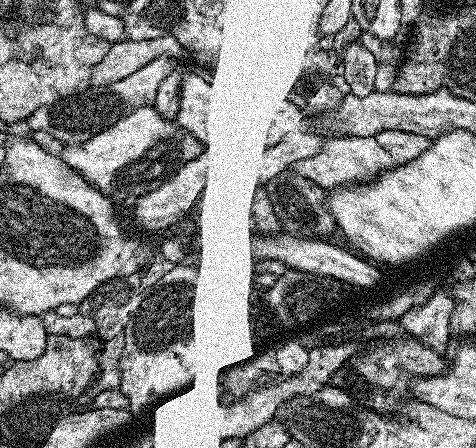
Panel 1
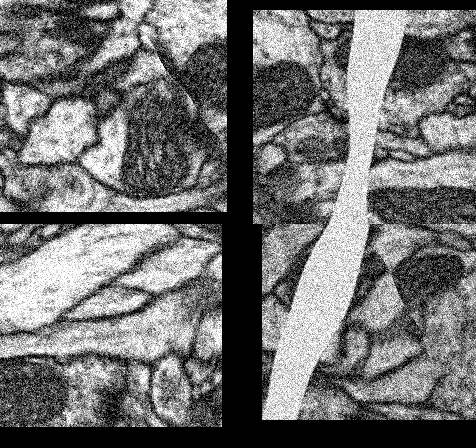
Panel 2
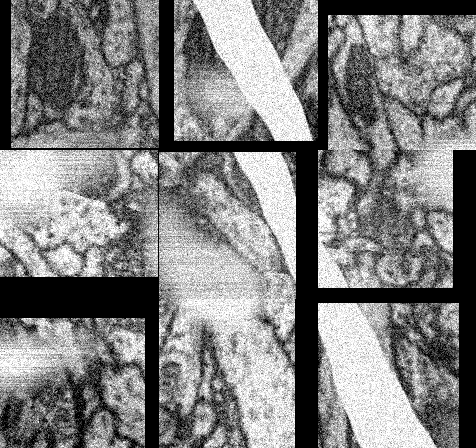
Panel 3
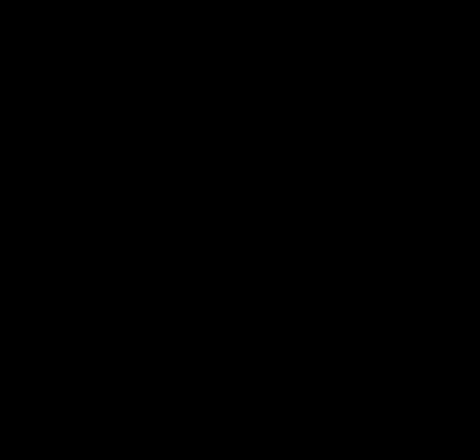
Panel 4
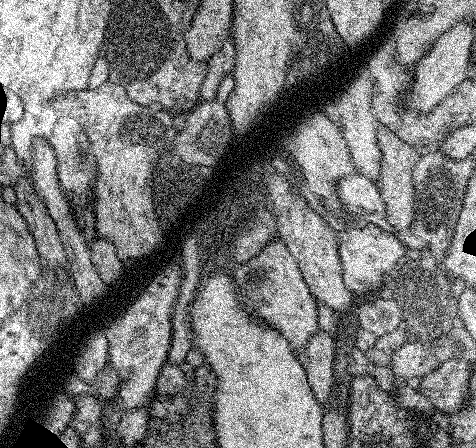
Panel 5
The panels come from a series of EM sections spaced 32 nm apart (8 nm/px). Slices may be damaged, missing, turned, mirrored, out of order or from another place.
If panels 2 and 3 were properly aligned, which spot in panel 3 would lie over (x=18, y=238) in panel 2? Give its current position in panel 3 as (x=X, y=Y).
(x=220, y=414)

